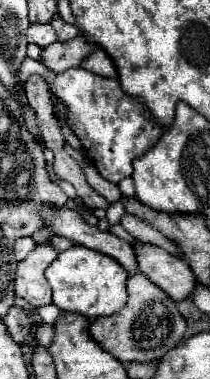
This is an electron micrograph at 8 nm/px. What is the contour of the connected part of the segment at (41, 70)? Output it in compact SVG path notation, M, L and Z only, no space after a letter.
M26 57L19 67L19 73L21 73L21 79L27 81L28 77L33 74L41 75L47 83L51 82L51 79L56 76L56 73L47 69L41 61L36 61L29 57Z

